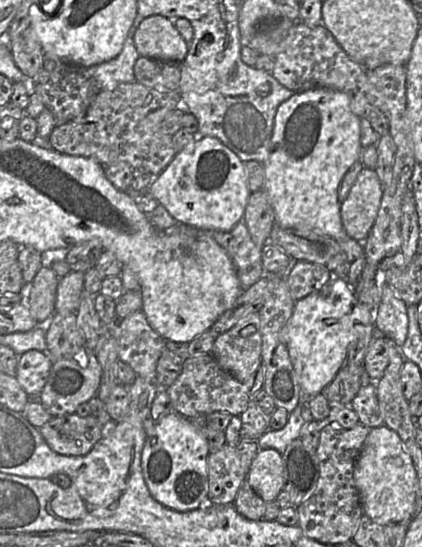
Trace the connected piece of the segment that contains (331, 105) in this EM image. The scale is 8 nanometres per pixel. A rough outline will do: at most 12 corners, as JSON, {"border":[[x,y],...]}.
{"border":[[347,94],[277,109],[263,190],[275,224],[335,239],[354,262],[338,192],[361,157]]}

